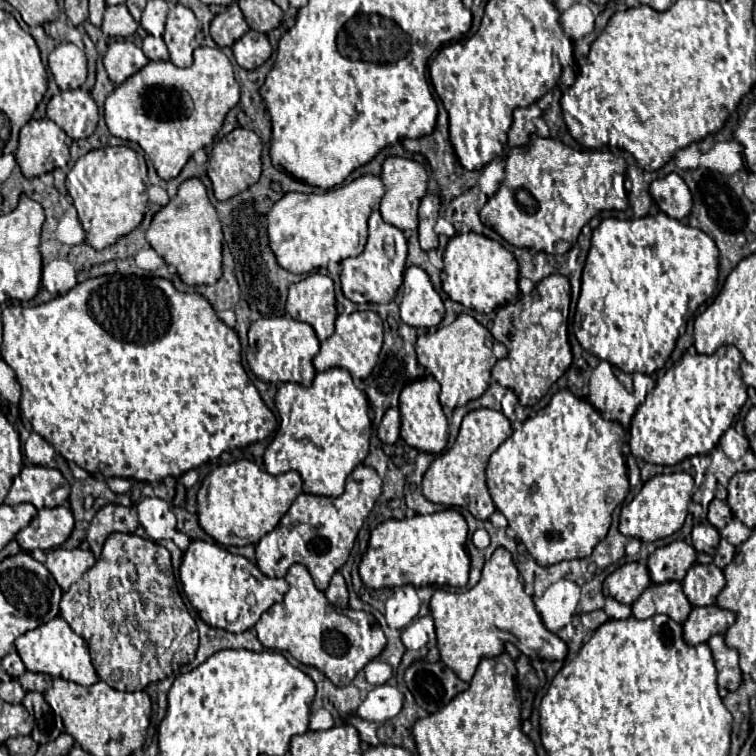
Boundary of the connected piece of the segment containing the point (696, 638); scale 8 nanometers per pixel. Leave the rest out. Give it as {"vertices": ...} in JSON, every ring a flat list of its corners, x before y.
{"vertices":[[717,605,693,607,689,619,683,623,683,637,687,645,705,643,713,635,723,635,735,623,735,613]]}

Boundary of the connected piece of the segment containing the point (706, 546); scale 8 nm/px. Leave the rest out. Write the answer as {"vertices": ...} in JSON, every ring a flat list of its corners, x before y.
{"vertices":[[703,521,703,523,693,527,693,547,697,551,713,555,717,545,719,545,719,539,721,539,719,531,711,523,707,523,707,521]]}

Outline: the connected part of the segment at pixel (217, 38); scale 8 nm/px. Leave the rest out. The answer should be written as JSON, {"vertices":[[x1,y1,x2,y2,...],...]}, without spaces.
{"vertices":[[231,3,229,7,225,7,225,11,215,15,215,19,211,21,211,37,219,47,225,47,225,45,231,47,247,31,249,31,249,25,237,3]]}

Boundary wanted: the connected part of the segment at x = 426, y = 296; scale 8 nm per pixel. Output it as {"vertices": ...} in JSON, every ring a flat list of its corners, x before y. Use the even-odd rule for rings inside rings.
{"vertices":[[411,265,403,273,401,321,411,327,437,327,443,321,445,307,439,293,433,289,429,275]]}

